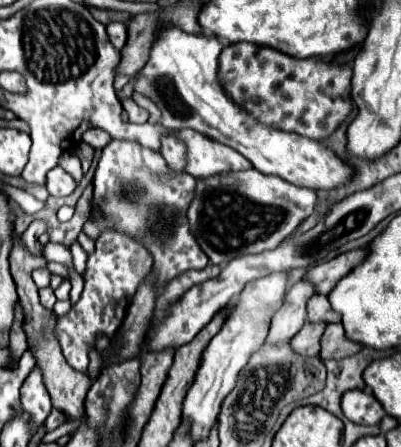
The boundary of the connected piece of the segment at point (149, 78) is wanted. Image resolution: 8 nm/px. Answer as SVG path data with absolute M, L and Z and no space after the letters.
M161 25L149 51L147 65L139 71L133 91L149 97L161 109L161 125L179 131L195 129L213 141L233 147L263 175L277 175L293 185L309 189L335 189L353 173L333 151L299 133L271 129L251 117L247 109L231 101L219 81L219 55L223 45L217 37L185 33L175 25Z

